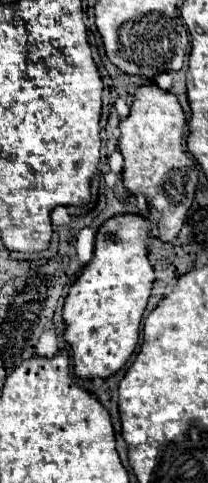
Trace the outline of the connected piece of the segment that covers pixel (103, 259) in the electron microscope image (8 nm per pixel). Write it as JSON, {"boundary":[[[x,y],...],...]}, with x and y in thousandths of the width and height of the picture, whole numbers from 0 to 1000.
{"boundary":[[[649,441],[534,449],[466,478],[447,536],[399,553],[380,578],[341,590],[332,611],[313,615],[313,636],[303,636],[303,660],[322,673],[313,706],[351,723],[351,756],[361,756],[351,768],[370,781],[457,785],[457,781],[543,776],[611,752],[611,743],[639,735],[668,710],[678,660],[688,660],[688,648],[726,611],[726,594],[745,582],[745,565],[716,545],[716,520],[707,520],[716,478],[726,478],[726,458]]]}

